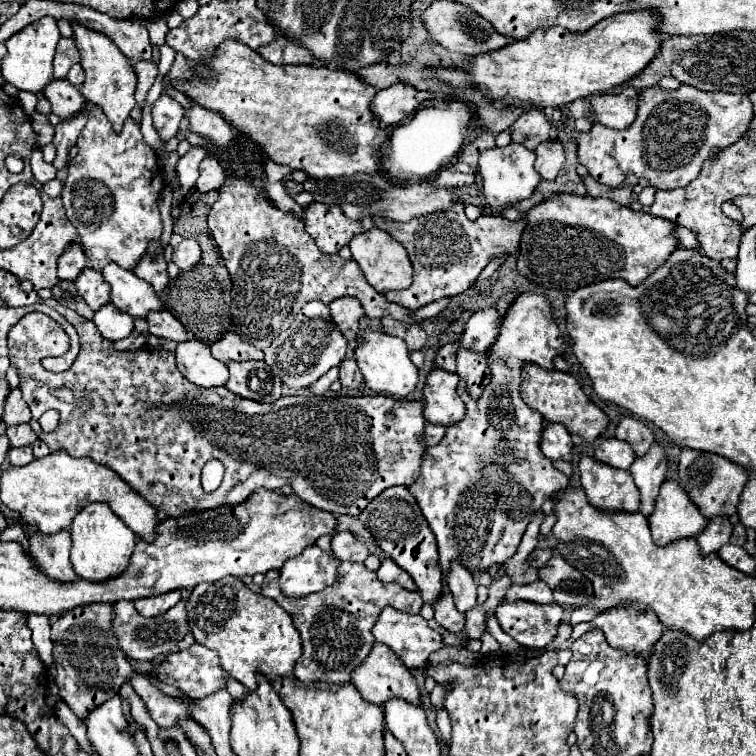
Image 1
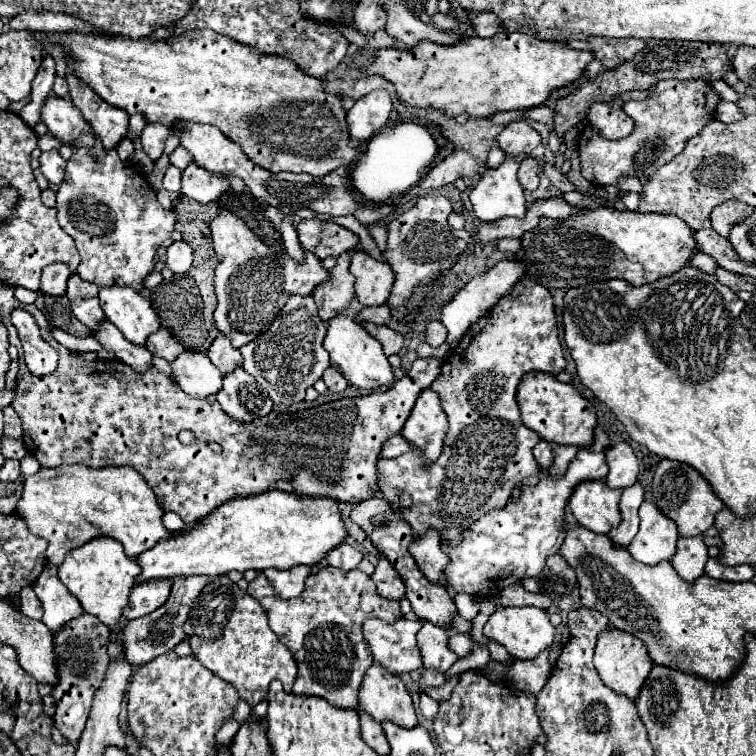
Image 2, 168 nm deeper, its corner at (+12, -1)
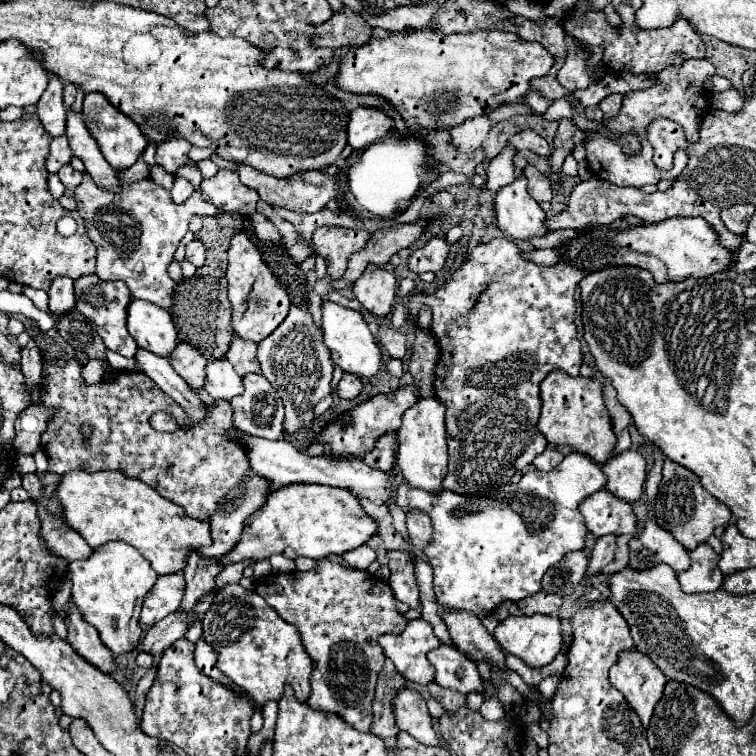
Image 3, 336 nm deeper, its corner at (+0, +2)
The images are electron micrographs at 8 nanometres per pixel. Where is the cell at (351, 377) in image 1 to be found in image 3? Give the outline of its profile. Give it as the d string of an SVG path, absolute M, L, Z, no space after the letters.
M344 373L340 383L336 385L336 393L342 399L354 399L362 391L362 379L356 377L354 373Z

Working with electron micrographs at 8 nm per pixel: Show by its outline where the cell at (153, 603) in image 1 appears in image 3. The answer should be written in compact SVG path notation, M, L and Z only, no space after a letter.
M182 573L174 575L164 575L158 577L150 593L146 595L142 603L142 613L140 613L140 623L144 625L154 625L156 621L164 619L168 613L174 613L180 609L182 597L184 597L184 577Z

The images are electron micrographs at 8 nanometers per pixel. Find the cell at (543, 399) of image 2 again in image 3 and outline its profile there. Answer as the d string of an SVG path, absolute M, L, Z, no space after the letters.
M552 371L540 385L540 397L542 415L538 429L550 445L570 445L598 465L604 465L614 455L616 433L602 401L602 383L596 377L570 377L564 371Z

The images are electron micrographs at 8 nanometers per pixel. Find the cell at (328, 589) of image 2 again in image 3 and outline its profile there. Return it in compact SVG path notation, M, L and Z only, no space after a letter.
M318 559L316 565L310 571L296 571L296 573L270 573L266 577L256 579L254 591L266 599L266 603L290 625L294 625L300 635L302 643L308 651L308 655L314 661L310 685L312 695L308 699L308 705L316 711L324 713L336 713L342 717L348 725L352 725L358 731L370 733L372 725L372 699L374 699L374 687L378 679L378 671L384 663L384 651L378 645L378 637L392 633L398 635L406 619L402 613L396 611L396 599L388 583L370 577L366 571L358 569L346 569L338 561L332 559Z

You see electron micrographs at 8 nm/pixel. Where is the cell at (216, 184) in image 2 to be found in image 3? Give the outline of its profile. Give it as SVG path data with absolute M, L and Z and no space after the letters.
M218 171L216 177L202 181L202 193L210 195L212 203L222 211L238 211L248 215L256 209L258 193L240 183L234 171Z

